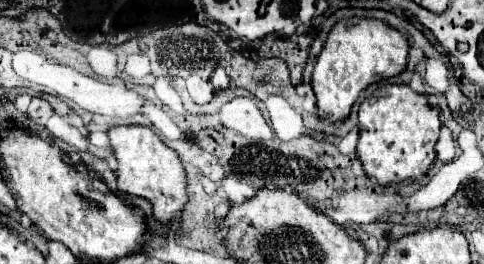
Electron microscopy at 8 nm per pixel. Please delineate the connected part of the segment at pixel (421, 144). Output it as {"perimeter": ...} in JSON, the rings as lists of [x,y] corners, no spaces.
{"perimeter":[[[400,86],[398,94],[382,96],[376,102],[362,102],[358,118],[358,158],[366,174],[376,178],[378,184],[418,180],[436,160],[434,146],[438,142],[442,124],[438,120],[438,110],[428,104],[424,94],[416,94],[408,86]]]}

